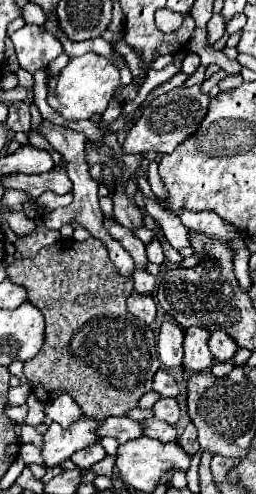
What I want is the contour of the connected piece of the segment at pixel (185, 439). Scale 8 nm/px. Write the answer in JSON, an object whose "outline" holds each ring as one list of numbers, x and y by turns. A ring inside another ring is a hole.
{"outline":[[187,424,185,432,179,436,179,446,185,450,187,456,193,456,199,452,199,444,197,444,197,430,193,424]]}

